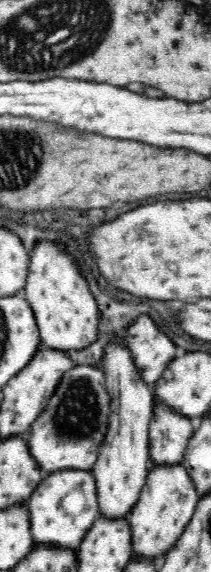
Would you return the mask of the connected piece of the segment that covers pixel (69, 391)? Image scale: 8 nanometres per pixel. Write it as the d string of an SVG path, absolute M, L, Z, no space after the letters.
M77 365L65 371L44 412L24 436L29 456L43 478L64 470L91 472L107 442L112 412L111 391L101 369Z

